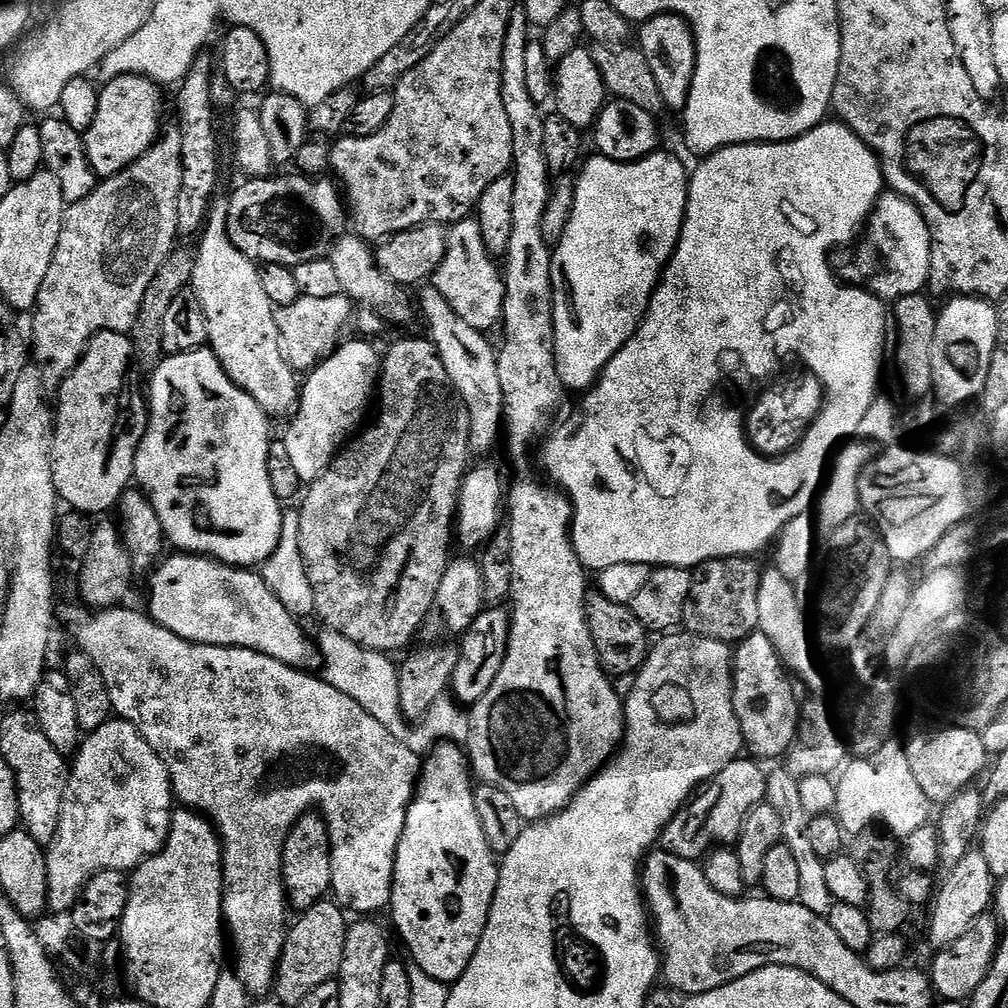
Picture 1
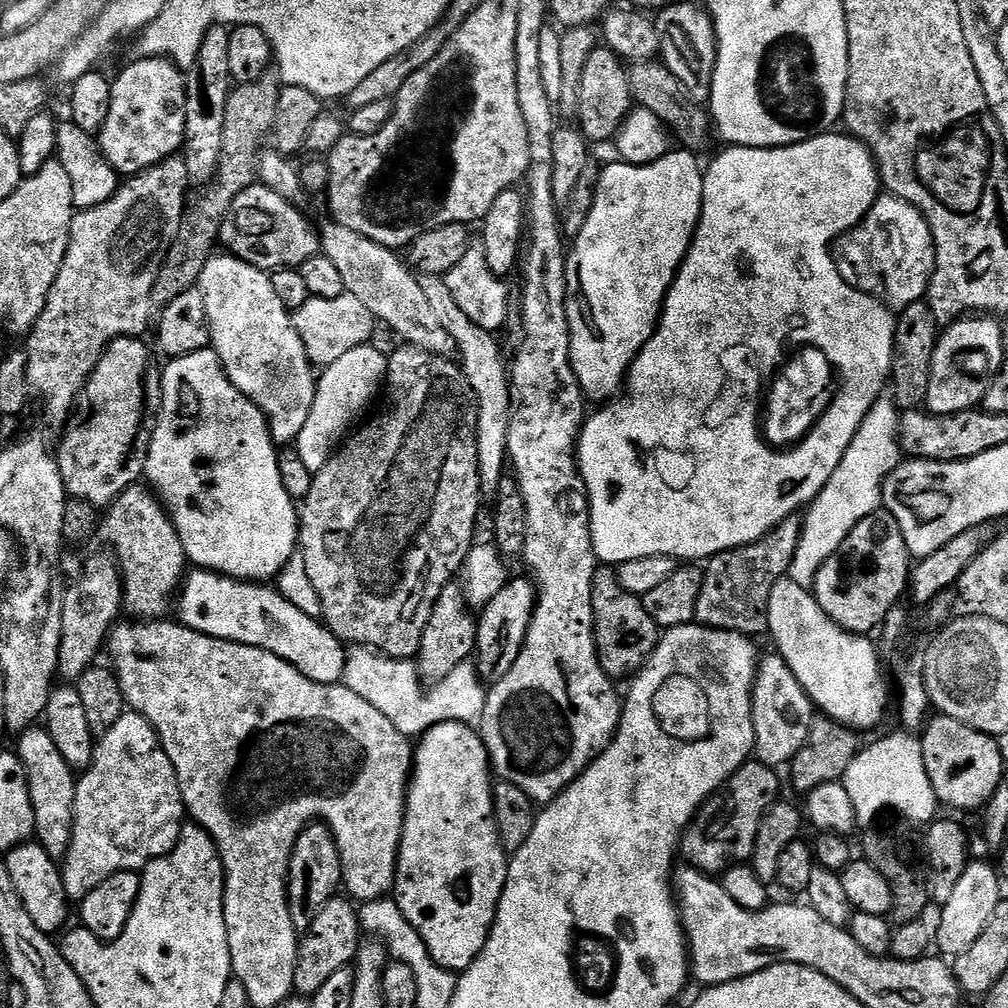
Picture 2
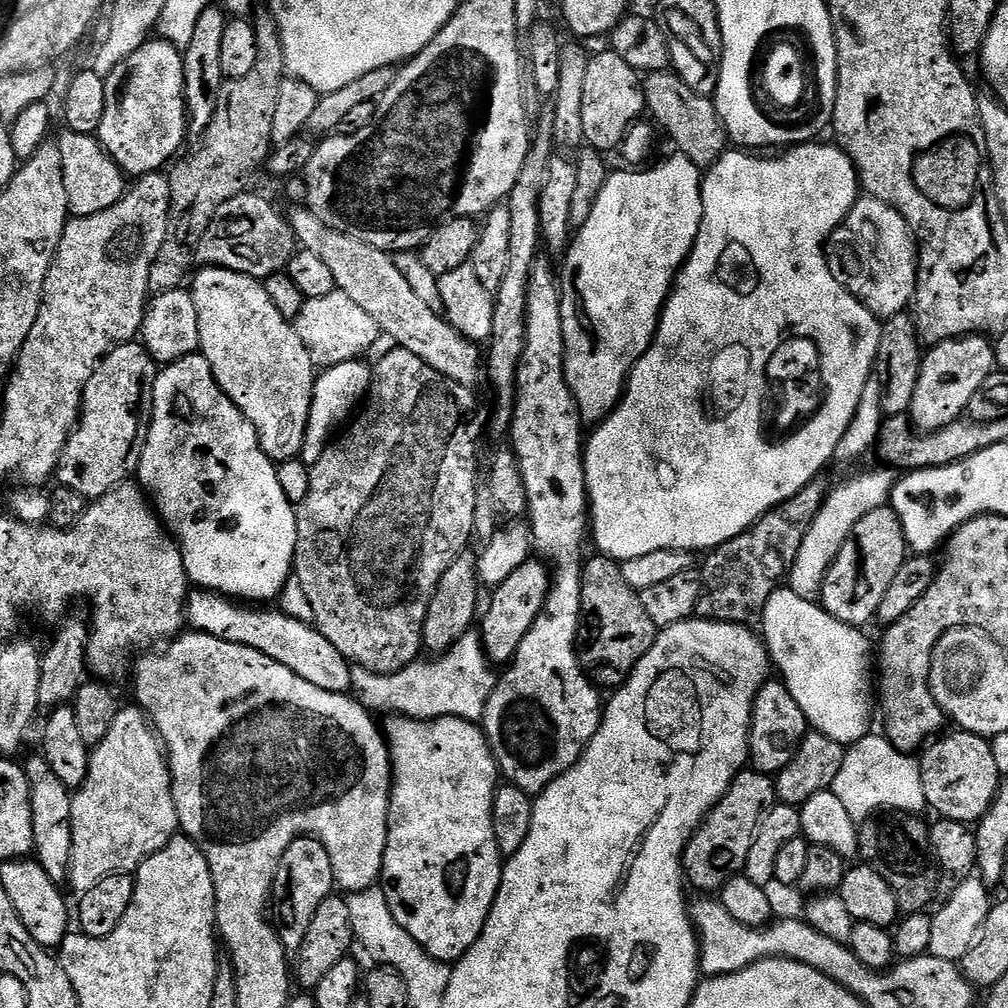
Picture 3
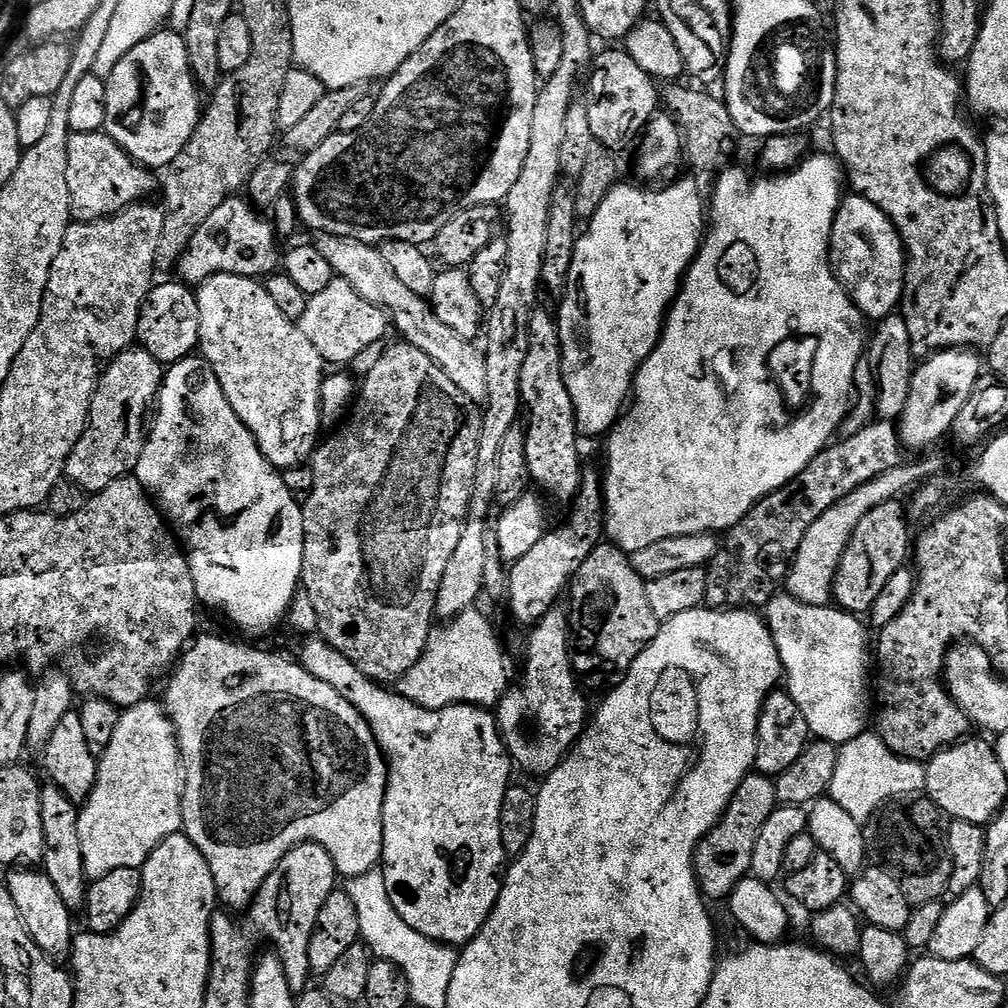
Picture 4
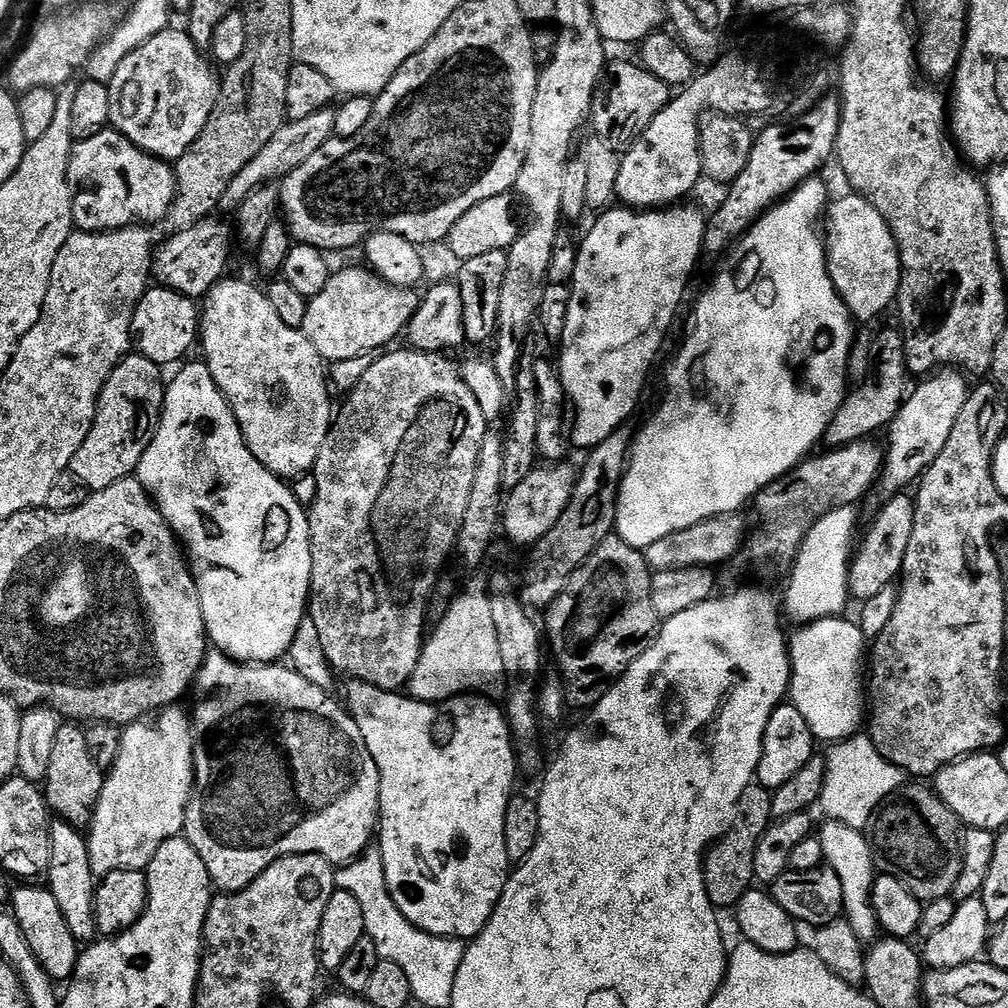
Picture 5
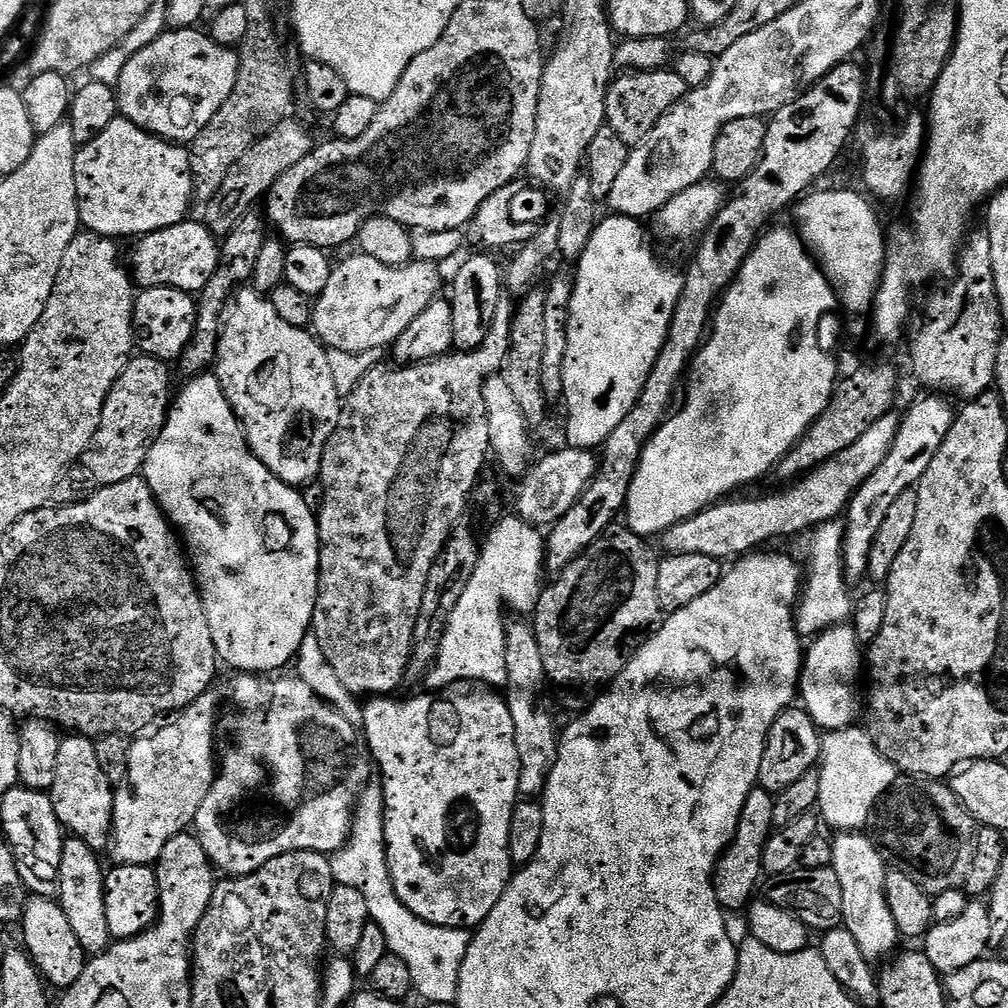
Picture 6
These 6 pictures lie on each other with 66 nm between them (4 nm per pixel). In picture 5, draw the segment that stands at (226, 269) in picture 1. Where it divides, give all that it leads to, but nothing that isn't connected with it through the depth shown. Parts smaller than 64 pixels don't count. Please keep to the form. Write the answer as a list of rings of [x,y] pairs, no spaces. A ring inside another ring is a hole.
[[[225,278],[212,287],[202,300],[200,317],[204,356],[220,393],[228,400],[234,418],[244,435],[246,446],[275,476],[297,478],[311,473],[318,462],[318,450],[326,442],[326,434],[332,428],[334,404],[328,397],[328,376],[324,373],[326,362],[314,350],[303,331],[286,326],[278,318],[267,295],[244,280]]]

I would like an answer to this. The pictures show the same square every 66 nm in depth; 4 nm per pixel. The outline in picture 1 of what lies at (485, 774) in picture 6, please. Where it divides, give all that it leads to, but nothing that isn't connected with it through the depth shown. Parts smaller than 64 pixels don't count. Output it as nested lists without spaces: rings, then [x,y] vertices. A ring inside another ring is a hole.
[[[172,555],[176,556],[165,559],[151,573],[146,612],[156,623],[195,644],[249,648],[291,668],[312,670],[315,664],[317,667],[318,648],[313,637],[311,640],[300,629],[301,621],[282,606],[259,571],[222,564],[211,556]],[[440,742],[437,747],[429,754],[428,760],[423,761],[422,771],[418,777],[416,791],[412,798],[412,804],[408,807],[408,813],[404,819],[404,829],[400,835],[400,841],[396,847],[396,860],[392,863],[392,890],[390,893],[390,908],[392,904],[392,920],[396,923],[396,928],[400,931],[400,936],[404,939],[404,944],[408,947],[408,952],[412,955],[411,963],[422,969],[430,978],[446,985],[453,985],[459,980],[461,974],[470,966],[470,958],[478,950],[478,942],[482,938],[482,930],[486,930],[486,922],[490,914],[490,906],[494,902],[494,894],[498,886],[500,877],[500,866],[497,853],[492,851],[490,842],[486,838],[486,830],[482,830],[482,818],[478,818],[476,809],[476,790],[474,787],[474,773],[470,767],[470,761],[466,755],[465,749],[460,748],[456,742]]]

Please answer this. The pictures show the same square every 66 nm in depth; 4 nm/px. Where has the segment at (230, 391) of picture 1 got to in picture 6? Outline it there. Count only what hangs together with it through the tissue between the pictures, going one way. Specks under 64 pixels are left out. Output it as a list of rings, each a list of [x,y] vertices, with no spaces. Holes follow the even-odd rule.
[[[197,374],[187,381],[184,389],[175,393],[171,401],[168,416],[164,419],[164,428],[152,441],[148,456],[142,469],[143,479],[147,480],[150,490],[160,504],[160,511],[168,517],[173,529],[182,537],[187,559],[196,578],[196,586],[200,589],[200,597],[206,610],[206,622],[210,622],[210,634],[214,638],[216,655],[224,660],[240,674],[276,674],[293,663],[296,652],[302,642],[310,634],[314,606],[320,581],[320,525],[318,516],[313,509],[308,508],[301,493],[291,484],[284,484],[271,472],[257,456],[248,449],[244,438],[244,430],[240,419],[234,414],[230,402],[224,396],[222,386],[214,374]]]

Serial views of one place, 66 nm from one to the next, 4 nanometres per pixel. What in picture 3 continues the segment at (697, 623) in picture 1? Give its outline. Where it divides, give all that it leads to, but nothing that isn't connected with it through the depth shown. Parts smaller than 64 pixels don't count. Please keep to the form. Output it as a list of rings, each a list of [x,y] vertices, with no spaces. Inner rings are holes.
[[[820,478],[811,480],[805,488],[798,490],[798,494],[794,494],[794,498],[771,508],[747,532],[738,538],[730,538],[730,542],[711,549],[703,557],[702,591],[696,607],[699,619],[745,626],[759,625],[765,619],[770,594],[781,587],[794,558],[798,558],[798,550],[802,550],[806,530],[810,530],[824,504],[826,487],[822,481]]]

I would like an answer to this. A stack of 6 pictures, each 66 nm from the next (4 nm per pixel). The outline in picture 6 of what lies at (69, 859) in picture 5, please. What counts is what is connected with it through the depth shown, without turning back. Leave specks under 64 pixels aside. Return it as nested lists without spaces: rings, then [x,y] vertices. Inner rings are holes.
[[[75,838],[65,839],[62,846],[62,866],[58,877],[60,896],[58,902],[70,921],[74,935],[82,950],[89,956],[97,956],[105,952],[109,944],[113,943],[110,926],[106,922],[106,892],[104,890],[105,865],[100,865],[101,857],[86,842]]]

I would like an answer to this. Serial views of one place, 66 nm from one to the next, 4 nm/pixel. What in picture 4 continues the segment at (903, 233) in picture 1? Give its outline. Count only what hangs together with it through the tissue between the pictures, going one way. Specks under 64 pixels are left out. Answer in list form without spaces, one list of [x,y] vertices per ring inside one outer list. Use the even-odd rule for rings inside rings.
[[[855,194],[841,199],[836,220],[832,223],[830,259],[837,277],[865,321],[882,321],[899,309],[904,293],[904,245],[900,243],[900,235],[890,218],[882,214],[874,202]]]

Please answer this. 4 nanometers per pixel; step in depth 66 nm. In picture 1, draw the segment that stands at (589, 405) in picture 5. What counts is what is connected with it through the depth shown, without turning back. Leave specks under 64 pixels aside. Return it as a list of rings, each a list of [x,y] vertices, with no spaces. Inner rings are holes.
[[[657,150],[632,163],[620,163],[601,154],[594,156],[588,165],[585,163],[579,169],[581,172],[576,180],[572,213],[568,220],[566,216],[562,228],[564,237],[560,240],[562,251],[580,253],[573,258],[564,276],[556,274],[552,278],[556,365],[558,378],[562,378],[568,390],[591,388],[614,354],[618,354],[618,350],[622,350],[622,346],[626,346],[629,338],[636,333],[648,312],[656,285],[660,283],[668,261],[676,251],[684,215],[688,213],[690,172],[684,169],[678,157],[667,156],[664,150]]]

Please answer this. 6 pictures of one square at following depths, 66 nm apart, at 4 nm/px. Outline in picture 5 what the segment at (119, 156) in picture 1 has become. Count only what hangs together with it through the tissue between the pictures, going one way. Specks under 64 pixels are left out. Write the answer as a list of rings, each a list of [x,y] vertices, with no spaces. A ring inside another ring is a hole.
[[[167,27],[144,45],[127,54],[107,84],[110,94],[109,125],[122,133],[127,140],[134,142],[134,146],[138,146],[143,152],[169,162],[180,160],[186,149],[198,138],[198,134],[202,134],[218,102],[221,81],[218,72],[216,76],[217,69],[213,61],[197,48],[188,37],[187,31],[175,32],[174,28]]]

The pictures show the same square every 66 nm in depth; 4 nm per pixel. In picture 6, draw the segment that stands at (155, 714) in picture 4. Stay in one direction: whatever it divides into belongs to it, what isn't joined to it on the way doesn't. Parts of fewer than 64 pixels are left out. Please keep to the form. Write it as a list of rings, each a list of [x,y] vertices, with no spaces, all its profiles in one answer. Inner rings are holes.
[[[205,692],[189,708],[169,719],[165,728],[157,727],[153,736],[144,734],[131,741],[127,786],[117,787],[112,797],[110,852],[112,848],[113,865],[155,865],[166,842],[185,835],[193,827],[198,806],[202,806],[206,794],[210,794],[217,774],[214,748],[212,752],[212,736],[214,740],[218,728],[214,693]]]

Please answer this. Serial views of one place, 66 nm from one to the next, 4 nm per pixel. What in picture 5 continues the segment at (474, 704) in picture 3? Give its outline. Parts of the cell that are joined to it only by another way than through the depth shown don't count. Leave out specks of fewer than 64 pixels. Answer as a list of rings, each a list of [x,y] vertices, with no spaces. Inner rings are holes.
[[[476,584],[455,597],[449,603],[447,612],[435,621],[436,629],[431,629],[425,639],[424,648],[420,651],[418,666],[414,666],[414,674],[406,685],[407,695],[413,700],[421,700],[427,704],[438,704],[441,700],[449,700],[452,696],[461,694],[492,694],[505,687],[505,678],[502,666],[501,651],[498,650],[497,631],[494,628],[487,591]]]

